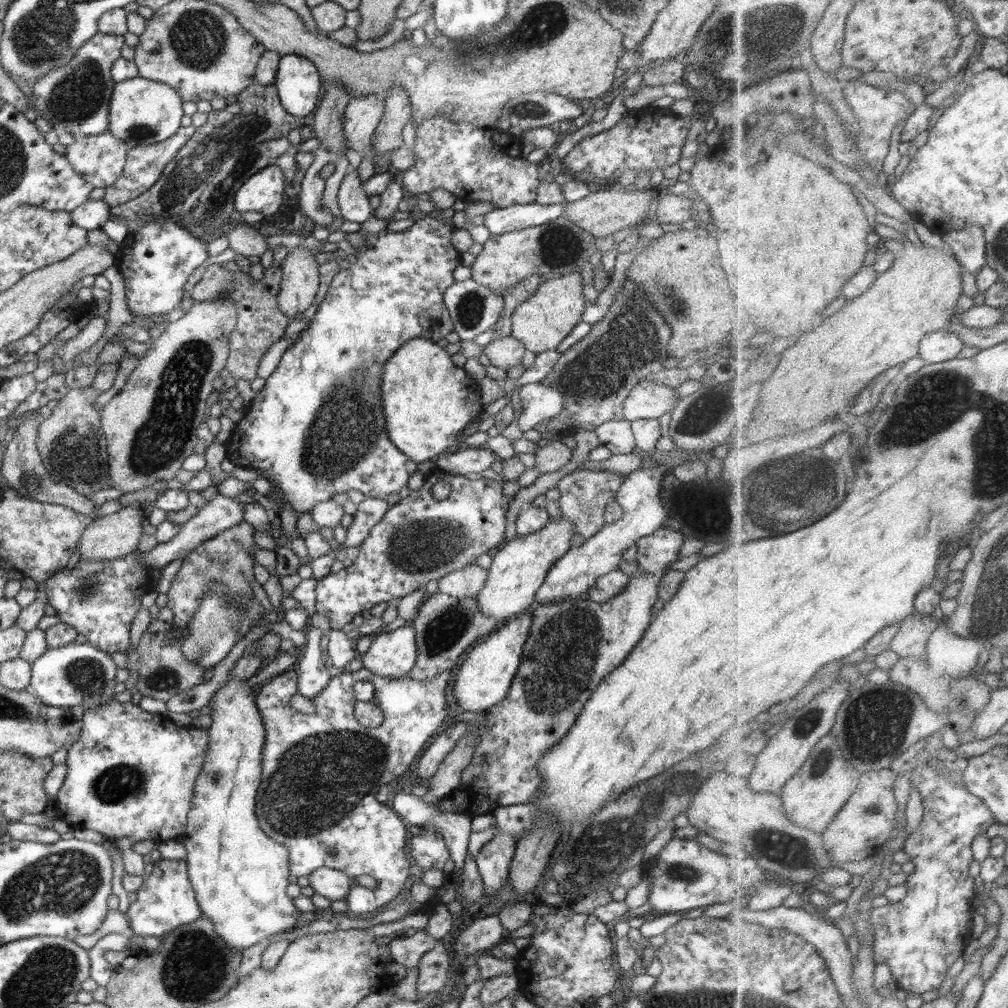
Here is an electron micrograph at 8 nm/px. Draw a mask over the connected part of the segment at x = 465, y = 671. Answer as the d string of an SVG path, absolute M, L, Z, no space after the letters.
M532 608L502 624L466 654L454 682L454 697L463 712L478 712L499 704L510 691L510 684L522 663L521 650L533 624Z

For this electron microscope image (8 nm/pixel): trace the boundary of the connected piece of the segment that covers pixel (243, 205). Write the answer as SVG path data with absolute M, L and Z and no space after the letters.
M274 164L253 174L236 191L235 210L240 213L257 211L264 217L271 217L286 201L284 187L287 185L282 169Z

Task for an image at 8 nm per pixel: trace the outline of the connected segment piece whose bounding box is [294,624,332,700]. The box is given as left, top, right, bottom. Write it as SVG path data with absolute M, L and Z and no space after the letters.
M311 624L304 631L307 637L306 650L295 664L298 693L307 699L316 699L327 687L332 676L326 668L323 632Z

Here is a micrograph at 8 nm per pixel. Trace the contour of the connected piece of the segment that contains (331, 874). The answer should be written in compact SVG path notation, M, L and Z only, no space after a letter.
M328 867L316 869L308 876L308 885L313 891L331 901L344 899L352 882L355 879L350 875Z

